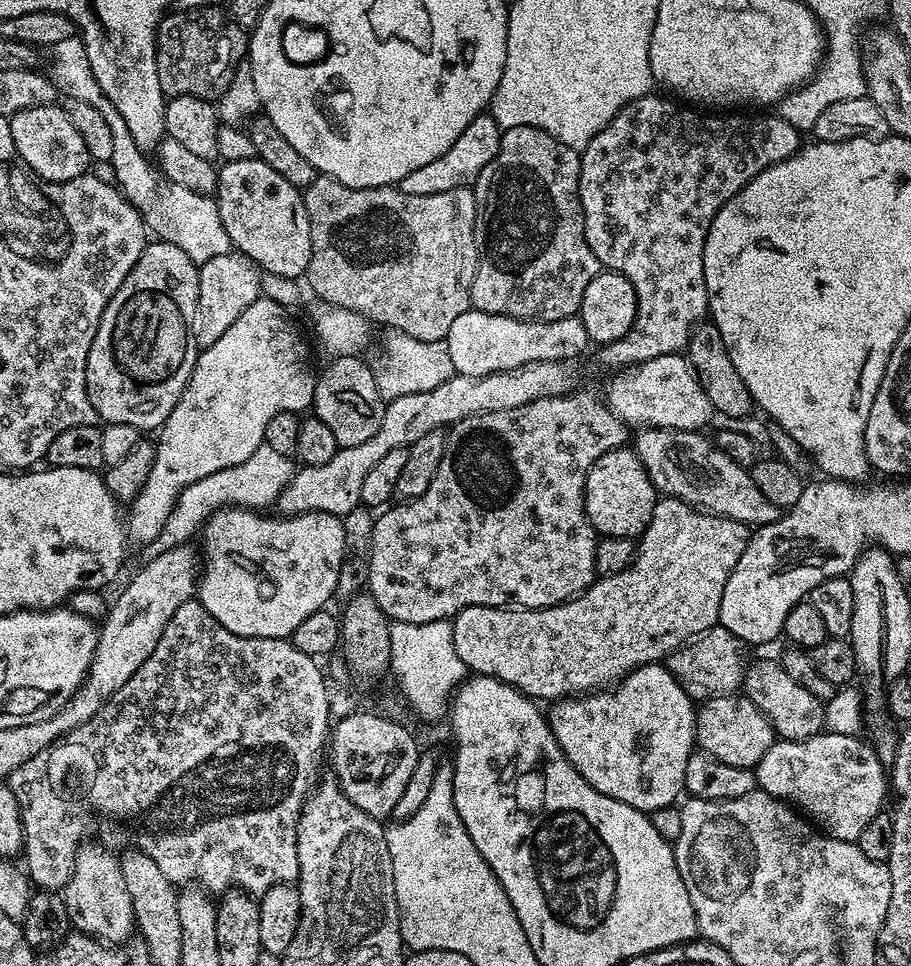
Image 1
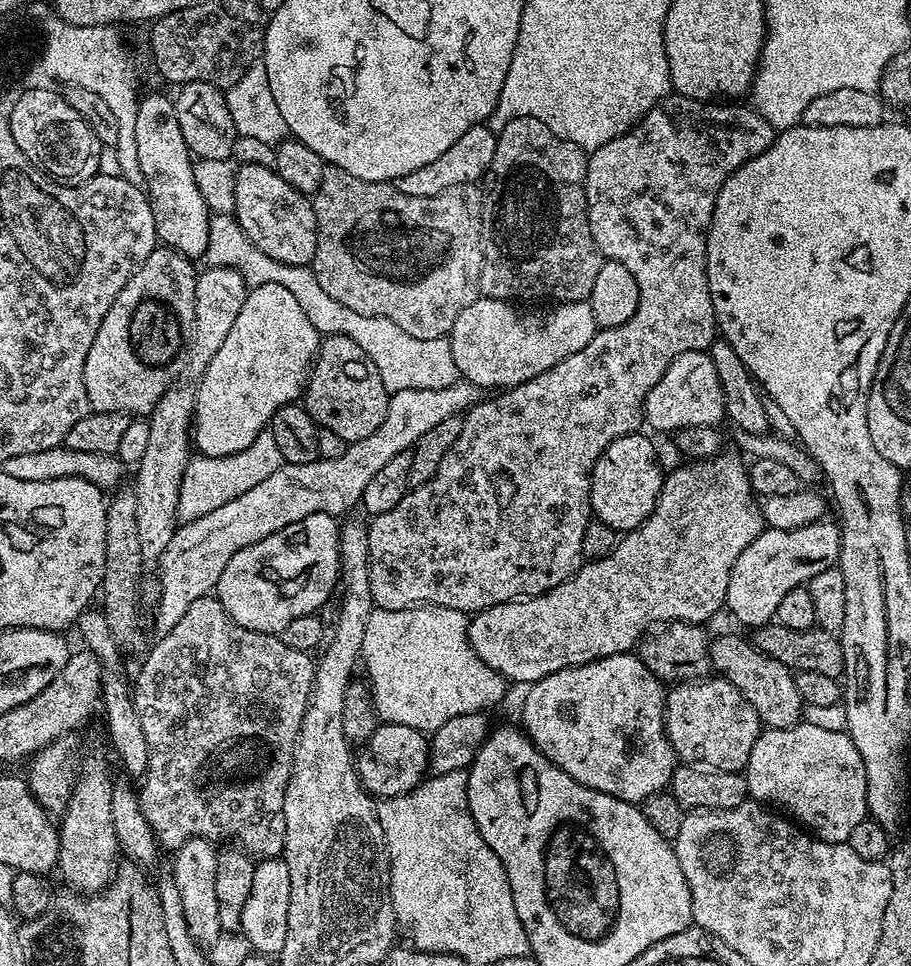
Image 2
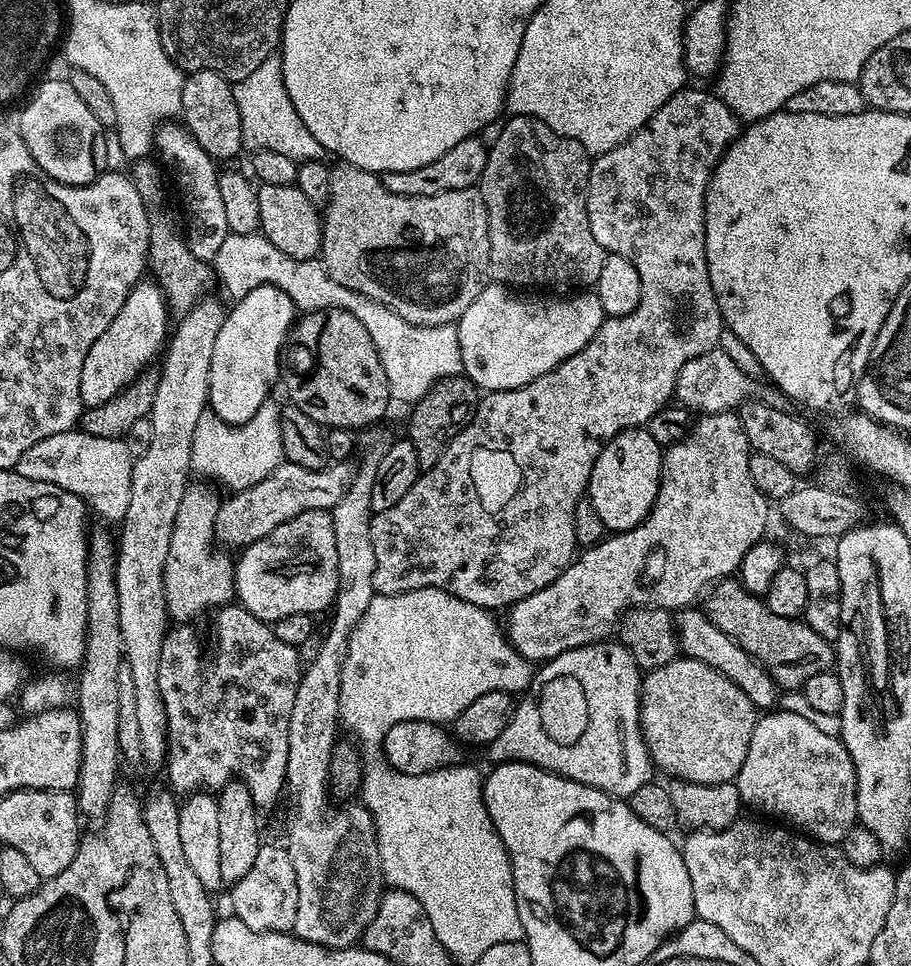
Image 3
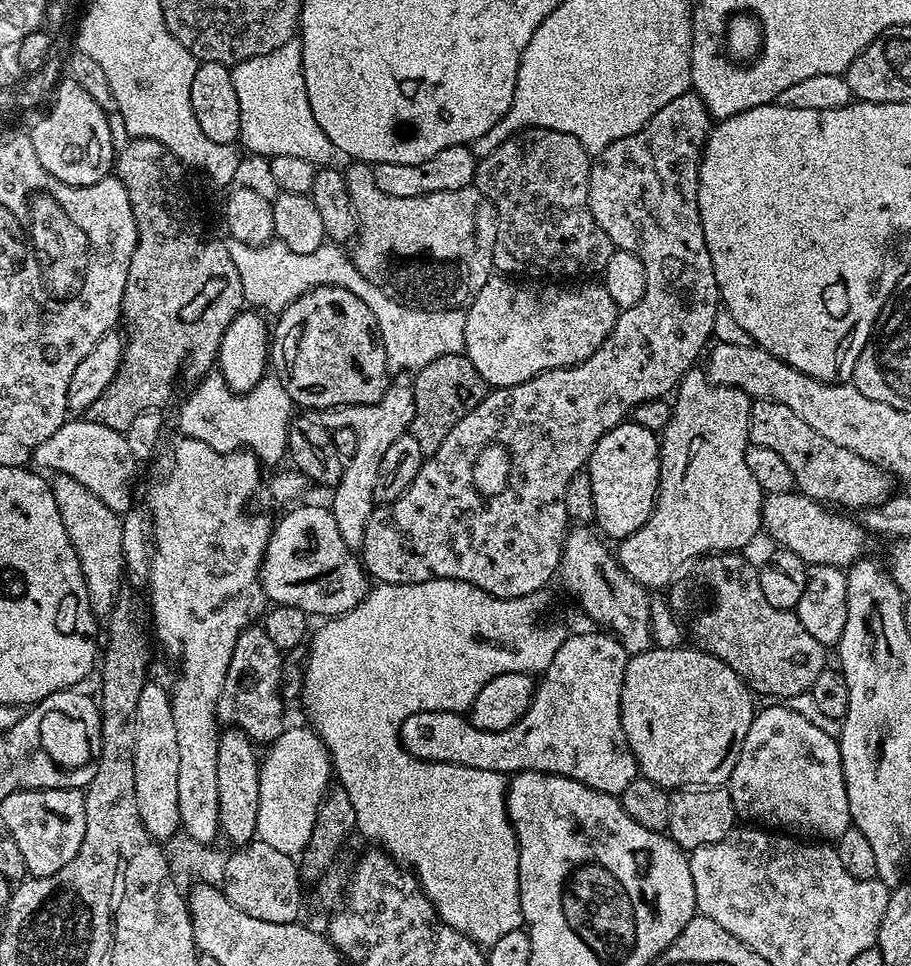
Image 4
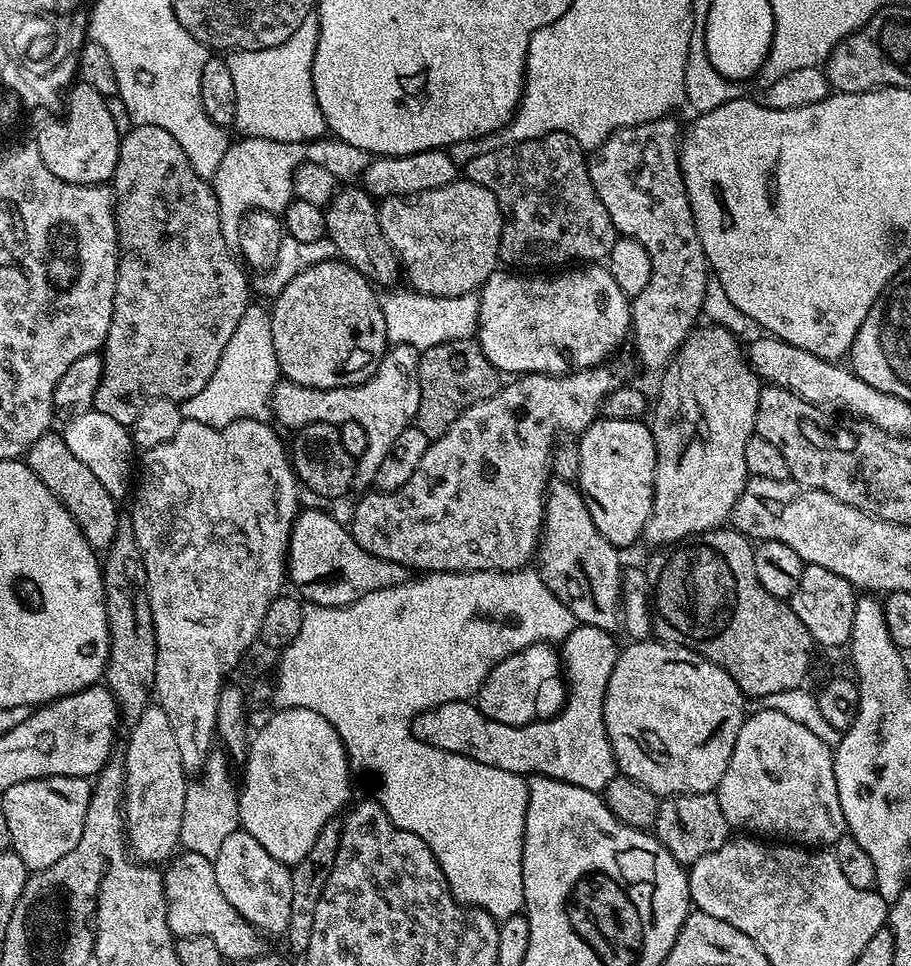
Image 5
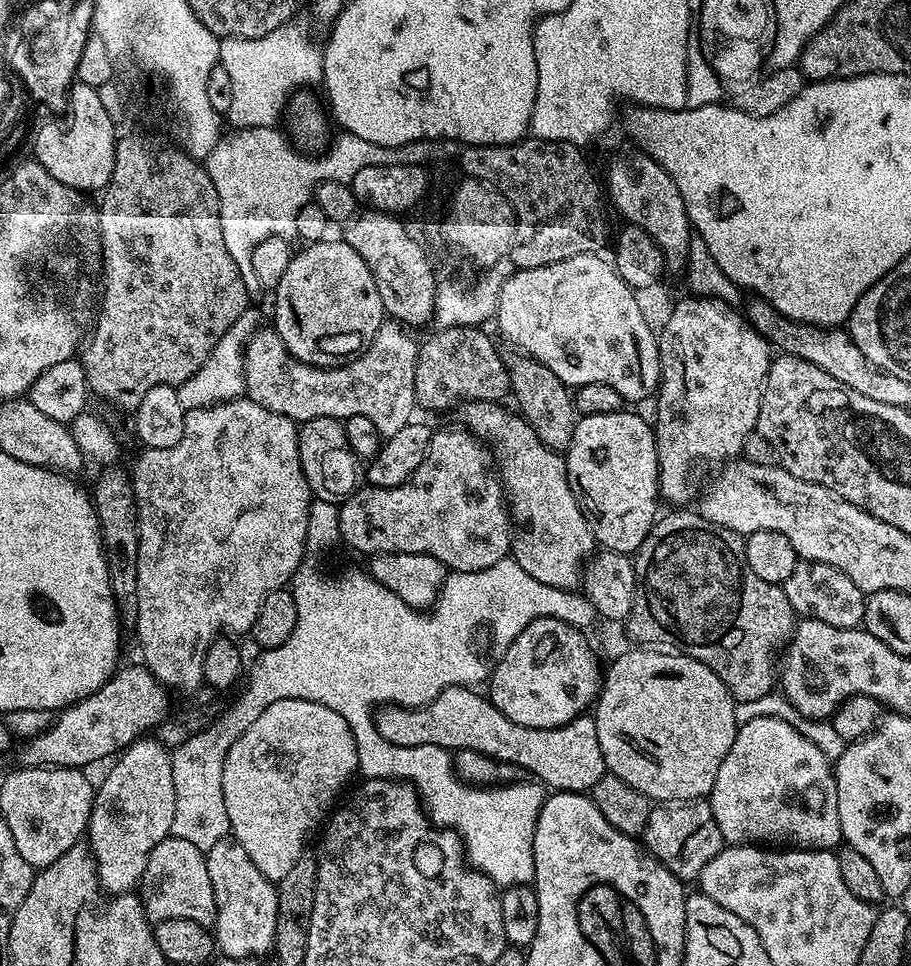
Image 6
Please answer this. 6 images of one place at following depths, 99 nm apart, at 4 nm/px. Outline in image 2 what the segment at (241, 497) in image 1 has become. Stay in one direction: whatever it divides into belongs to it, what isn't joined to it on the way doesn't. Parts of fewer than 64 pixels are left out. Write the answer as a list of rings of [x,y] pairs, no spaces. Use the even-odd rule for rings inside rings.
[[[265,430],[250,442],[244,450],[229,456],[193,455],[189,459],[186,470],[182,474],[182,490],[178,492],[177,521],[189,524],[194,518],[202,518],[202,514],[210,514],[210,510],[218,510],[218,506],[226,506],[230,498],[238,498],[238,494],[246,494],[246,490],[258,486],[265,478],[270,478],[274,470],[284,465],[282,450],[274,442],[271,430]]]

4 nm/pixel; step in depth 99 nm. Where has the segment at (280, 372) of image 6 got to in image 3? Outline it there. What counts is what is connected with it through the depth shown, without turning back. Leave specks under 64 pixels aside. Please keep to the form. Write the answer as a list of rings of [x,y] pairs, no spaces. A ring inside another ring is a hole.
[[[374,450],[374,452],[366,453],[364,461],[360,464],[360,469],[358,467],[355,469],[352,481],[348,483],[346,494],[342,494],[342,498],[338,498],[338,502],[330,509],[332,521],[334,522],[334,547],[338,550],[338,590],[336,591],[336,599],[334,601],[334,611],[331,613],[333,616],[332,621],[328,624],[328,633],[325,634],[324,641],[321,642],[320,649],[316,652],[316,657],[309,664],[307,661],[306,667],[303,669],[300,681],[298,682],[298,690],[294,694],[294,710],[290,710],[290,726],[288,727],[288,779],[286,781],[286,792],[287,795],[292,795],[292,813],[288,816],[288,841],[286,841],[286,847],[290,854],[290,862],[294,862],[294,878],[298,882],[298,914],[294,918],[292,932],[299,940],[314,942],[327,948],[350,948],[359,945],[364,932],[374,918],[374,914],[378,914],[380,897],[386,891],[384,875],[382,874],[382,858],[378,854],[378,838],[376,837],[374,818],[364,809],[363,803],[360,802],[344,802],[341,808],[335,808],[334,805],[328,804],[328,792],[330,793],[330,785],[328,783],[330,754],[332,753],[332,748],[336,745],[338,739],[336,728],[338,729],[338,725],[340,724],[340,671],[342,670],[342,662],[348,649],[350,634],[358,626],[362,614],[366,614],[366,606],[370,606],[372,599],[377,596],[374,590],[374,546],[370,546],[370,522],[374,515],[370,506],[370,494],[374,490],[374,474],[378,470],[379,461],[379,451]]]

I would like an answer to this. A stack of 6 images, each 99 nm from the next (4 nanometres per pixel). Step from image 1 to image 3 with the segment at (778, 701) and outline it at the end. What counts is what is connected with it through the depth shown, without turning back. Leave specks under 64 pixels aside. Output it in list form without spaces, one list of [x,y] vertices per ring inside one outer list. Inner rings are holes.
[[[689,606],[675,613],[674,623],[679,651],[687,659],[706,662],[706,666],[718,670],[718,674],[730,678],[730,682],[739,686],[742,694],[746,694],[746,698],[750,698],[750,702],[757,710],[772,710],[777,707],[778,685],[776,679],[749,652],[742,650],[742,646],[738,646],[738,642],[734,642],[734,638],[730,638],[730,634],[722,634],[722,630],[718,630],[718,626],[714,626],[714,622],[710,622],[710,618],[704,611],[699,607]]]

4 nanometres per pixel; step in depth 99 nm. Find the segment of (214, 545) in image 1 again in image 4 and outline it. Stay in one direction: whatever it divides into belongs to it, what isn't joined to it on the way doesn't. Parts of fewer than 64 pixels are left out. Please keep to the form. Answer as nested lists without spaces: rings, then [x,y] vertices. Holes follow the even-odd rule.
[[[303,504],[289,507],[285,511],[289,512],[280,521],[275,521],[260,567],[260,589],[273,605],[298,606],[298,610],[308,613],[312,618],[341,616],[344,612],[354,610],[358,602],[368,597],[370,577],[364,571],[364,565],[357,553],[348,548],[346,542],[342,542],[342,534],[338,534],[338,526],[334,523],[334,514],[327,507]]]

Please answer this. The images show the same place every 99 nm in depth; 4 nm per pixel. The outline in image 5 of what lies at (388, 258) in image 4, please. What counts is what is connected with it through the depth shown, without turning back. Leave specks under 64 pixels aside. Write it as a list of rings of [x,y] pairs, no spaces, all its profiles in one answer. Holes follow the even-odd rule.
[[[457,178],[446,186],[420,192],[411,199],[398,196],[381,199],[378,215],[382,234],[400,260],[403,279],[412,283],[409,284],[411,291],[427,296],[461,296],[476,292],[497,271],[504,214],[486,186],[467,178]]]

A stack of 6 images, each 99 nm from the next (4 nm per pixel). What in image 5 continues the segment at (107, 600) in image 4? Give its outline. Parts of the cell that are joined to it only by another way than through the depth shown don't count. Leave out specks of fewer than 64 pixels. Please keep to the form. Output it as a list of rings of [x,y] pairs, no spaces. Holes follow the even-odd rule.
[[[52,430],[45,432],[29,446],[27,466],[60,499],[62,506],[66,506],[74,522],[78,522],[86,542],[97,550],[108,548],[110,542],[114,542],[116,523],[120,519],[119,513],[116,513],[117,497],[111,496],[93,471],[70,452],[63,435],[56,433],[55,436],[54,433]]]

